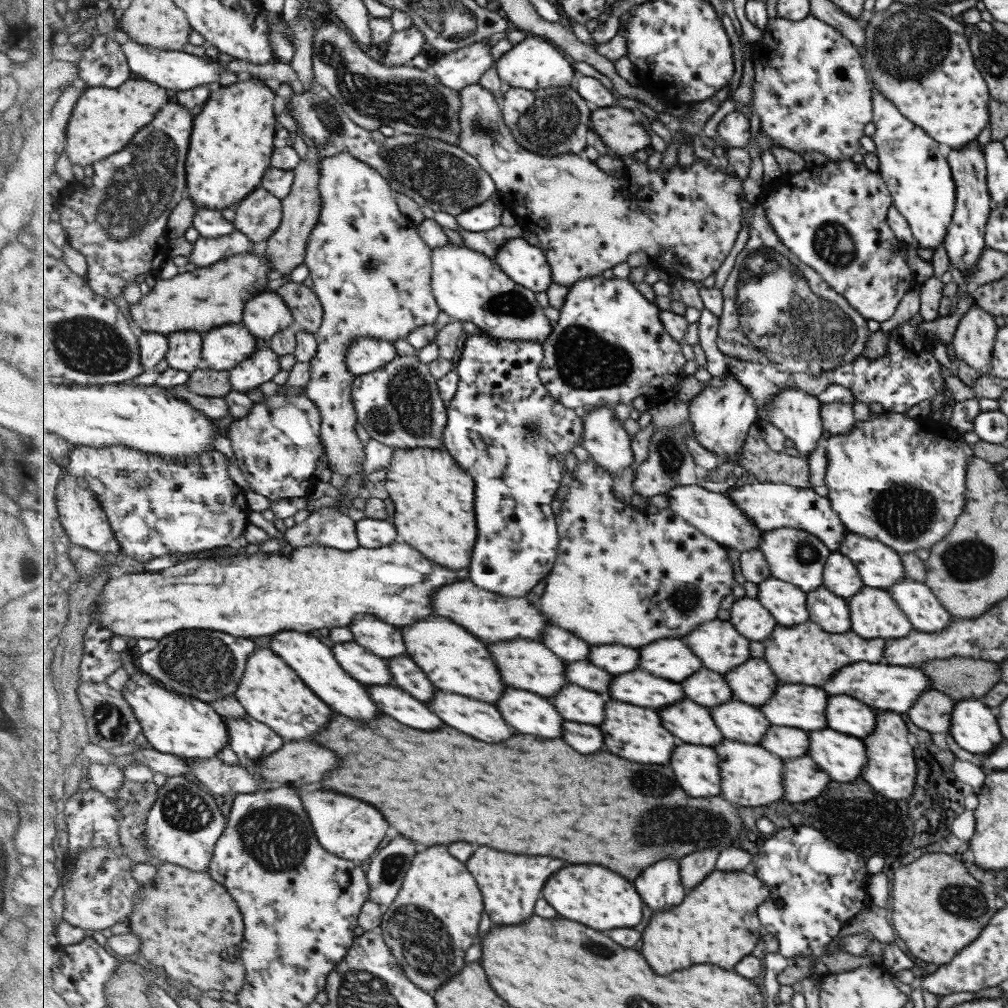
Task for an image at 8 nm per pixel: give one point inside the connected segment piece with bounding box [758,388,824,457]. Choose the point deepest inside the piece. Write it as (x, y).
(796, 413)

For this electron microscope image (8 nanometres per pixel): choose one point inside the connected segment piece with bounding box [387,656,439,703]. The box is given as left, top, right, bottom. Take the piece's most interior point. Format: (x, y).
(409, 676)

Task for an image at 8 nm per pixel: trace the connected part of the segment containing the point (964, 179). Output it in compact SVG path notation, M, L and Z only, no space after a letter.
M973 141L960 149L949 150L946 162L950 169L950 176L954 183L954 210L951 221L947 225L943 248L948 256L949 263L957 269L965 280L973 276L975 272L975 261L981 250L985 248L984 226L988 220L991 206L991 197L987 192L987 182L985 181L985 164L979 142Z

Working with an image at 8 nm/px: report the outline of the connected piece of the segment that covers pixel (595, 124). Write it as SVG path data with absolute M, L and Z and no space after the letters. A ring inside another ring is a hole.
M616 104L593 109L592 130L609 149L626 160L632 157L634 152L651 146L651 136L635 115L635 111Z

